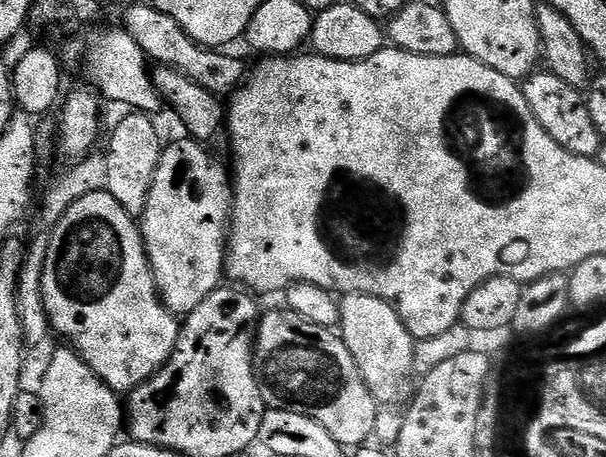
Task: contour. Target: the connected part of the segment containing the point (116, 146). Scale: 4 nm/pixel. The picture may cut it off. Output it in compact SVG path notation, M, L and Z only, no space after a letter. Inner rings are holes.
M137 112L127 115L113 130L108 150L104 152L108 166L106 190L129 215L138 218L147 206L148 192L151 191L152 180L159 166L164 141L162 142L154 120L149 115Z

